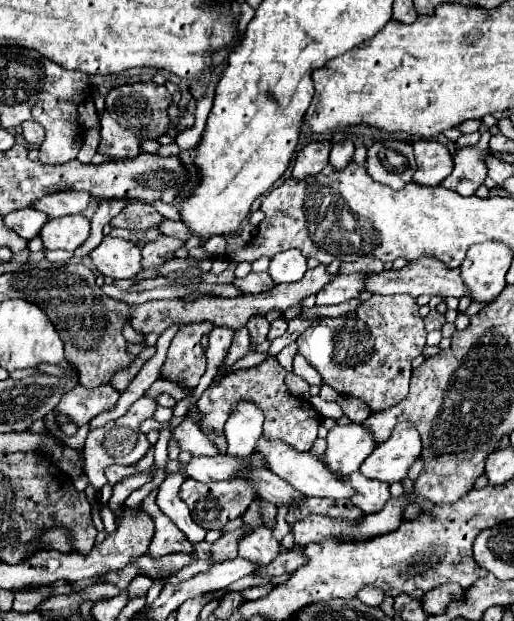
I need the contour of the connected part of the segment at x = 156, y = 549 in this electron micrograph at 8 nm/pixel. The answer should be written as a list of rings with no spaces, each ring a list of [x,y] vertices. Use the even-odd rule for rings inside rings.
[[[154,490],[143,500],[143,508],[147,510],[147,514],[153,516],[155,520],[155,536],[151,540],[149,552],[151,556],[163,556],[163,554],[171,554],[171,552],[191,552],[191,542],[187,540],[187,536],[175,526],[175,522],[171,522],[171,518],[167,518],[161,512],[159,506],[155,504],[157,490]]]

